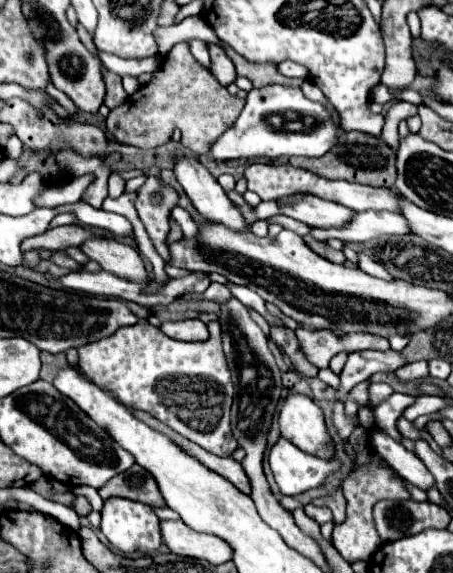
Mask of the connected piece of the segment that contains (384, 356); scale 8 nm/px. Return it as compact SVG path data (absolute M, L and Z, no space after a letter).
M393 349L389 351L355 351L349 353L349 359L341 371L341 385L337 389L335 399L343 399L357 383L367 381L373 373L379 371L397 371L399 367L407 365L403 353L397 353Z

